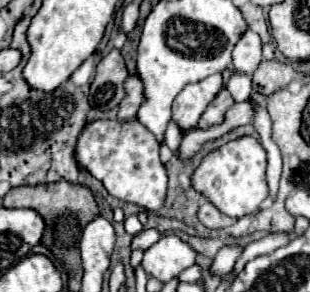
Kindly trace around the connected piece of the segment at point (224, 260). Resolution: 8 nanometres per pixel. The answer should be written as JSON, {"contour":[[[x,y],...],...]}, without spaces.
{"contour":[[[233,244],[233,246],[223,246],[217,256],[213,258],[213,264],[211,264],[211,272],[217,274],[217,276],[225,276],[227,272],[231,272],[231,268],[235,266],[237,258],[241,256],[243,252],[243,246],[239,244]]]}

